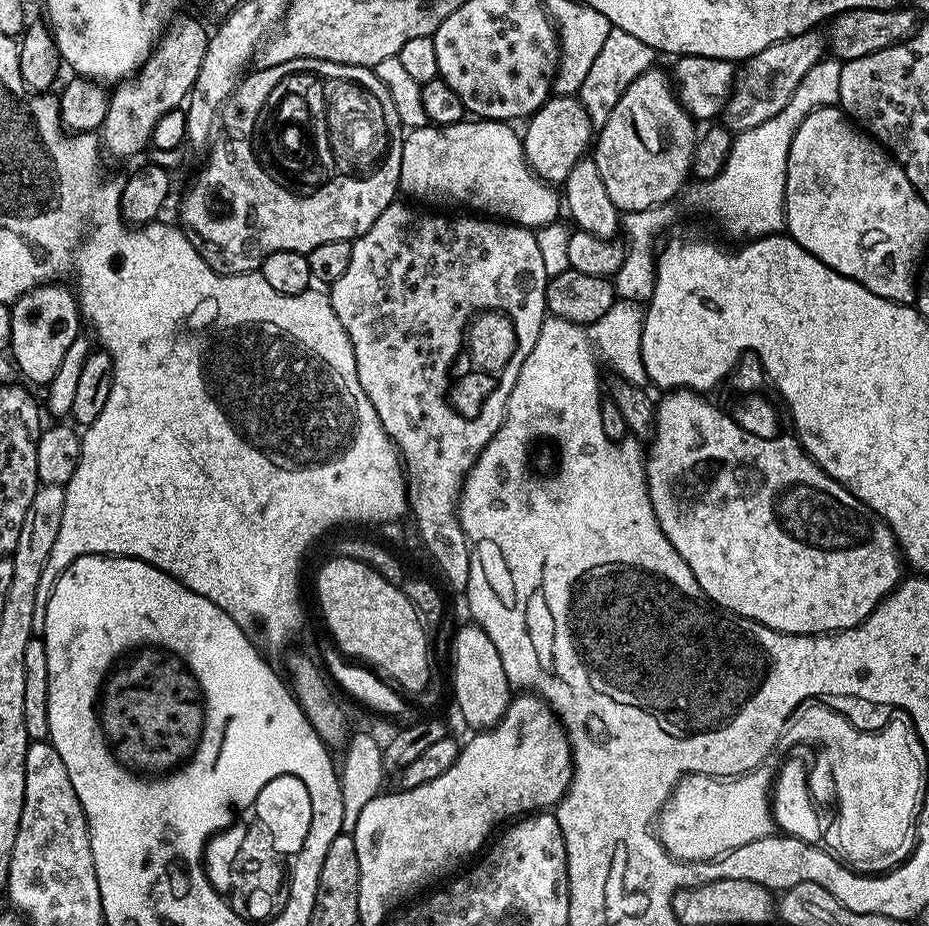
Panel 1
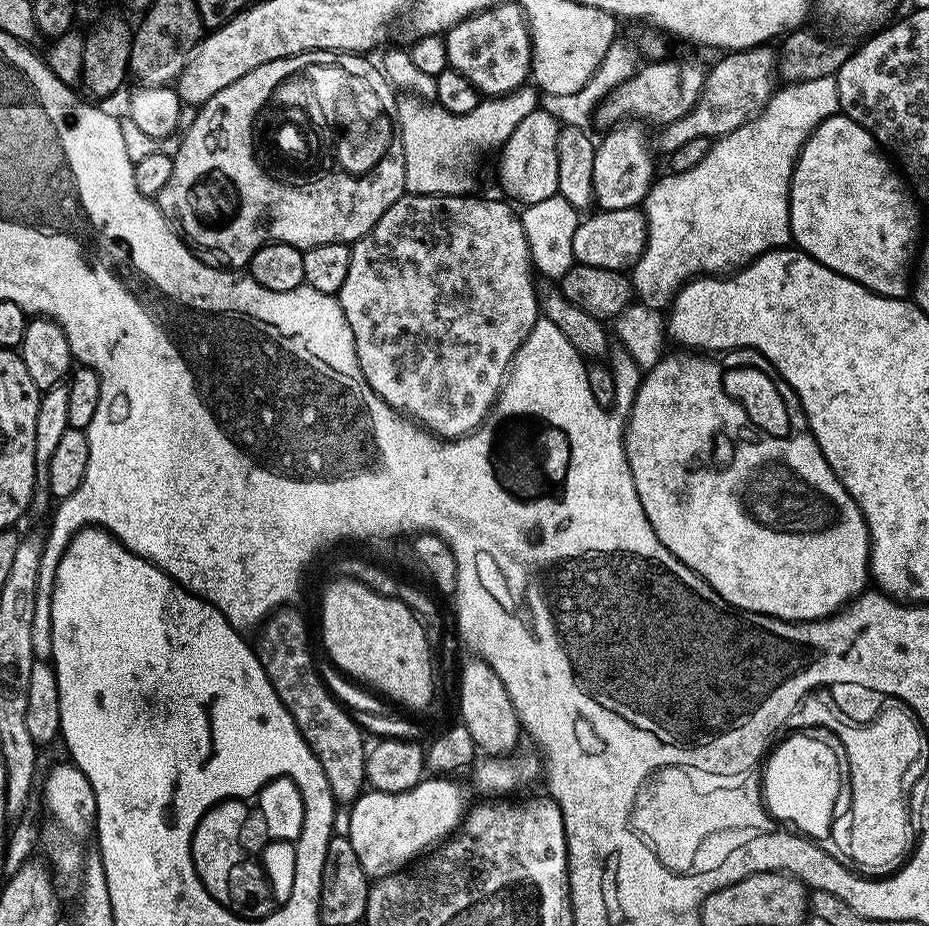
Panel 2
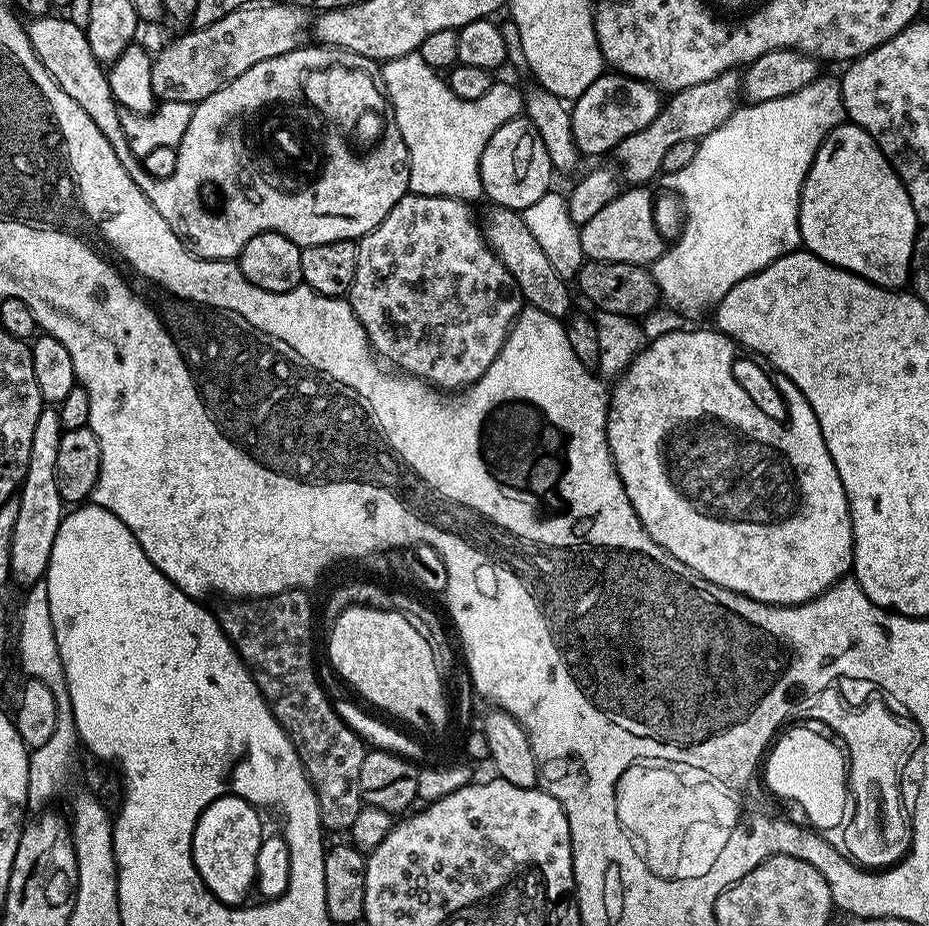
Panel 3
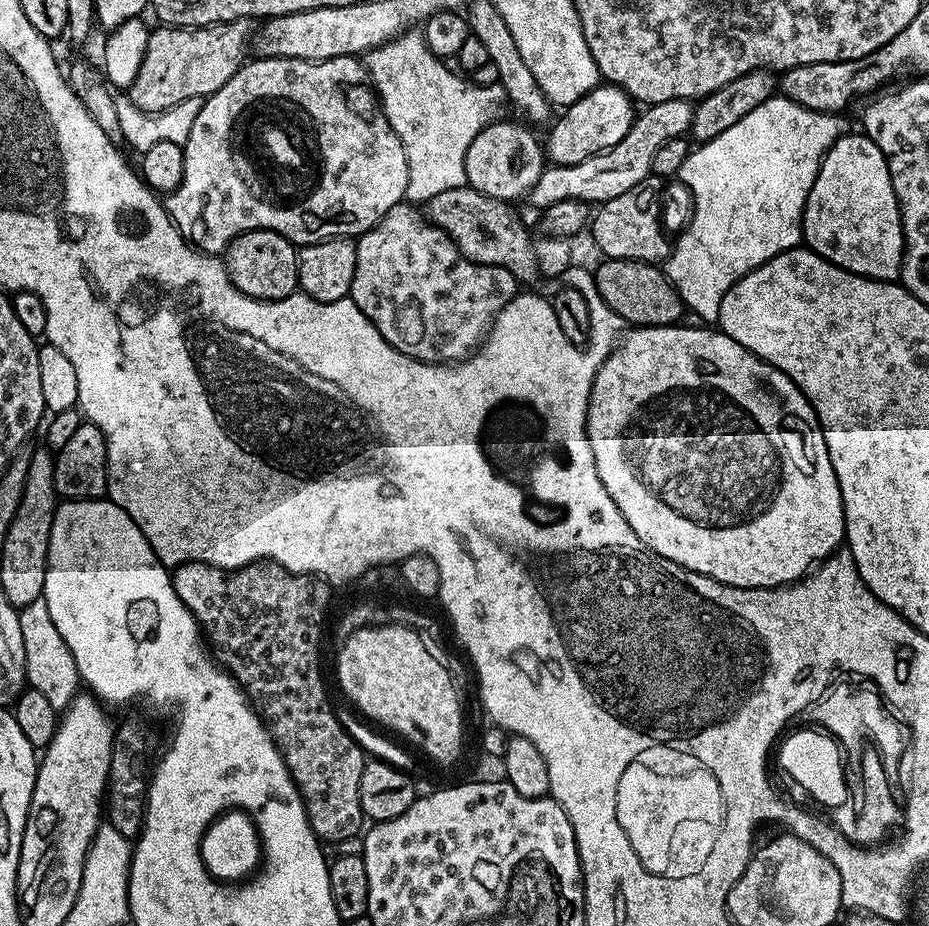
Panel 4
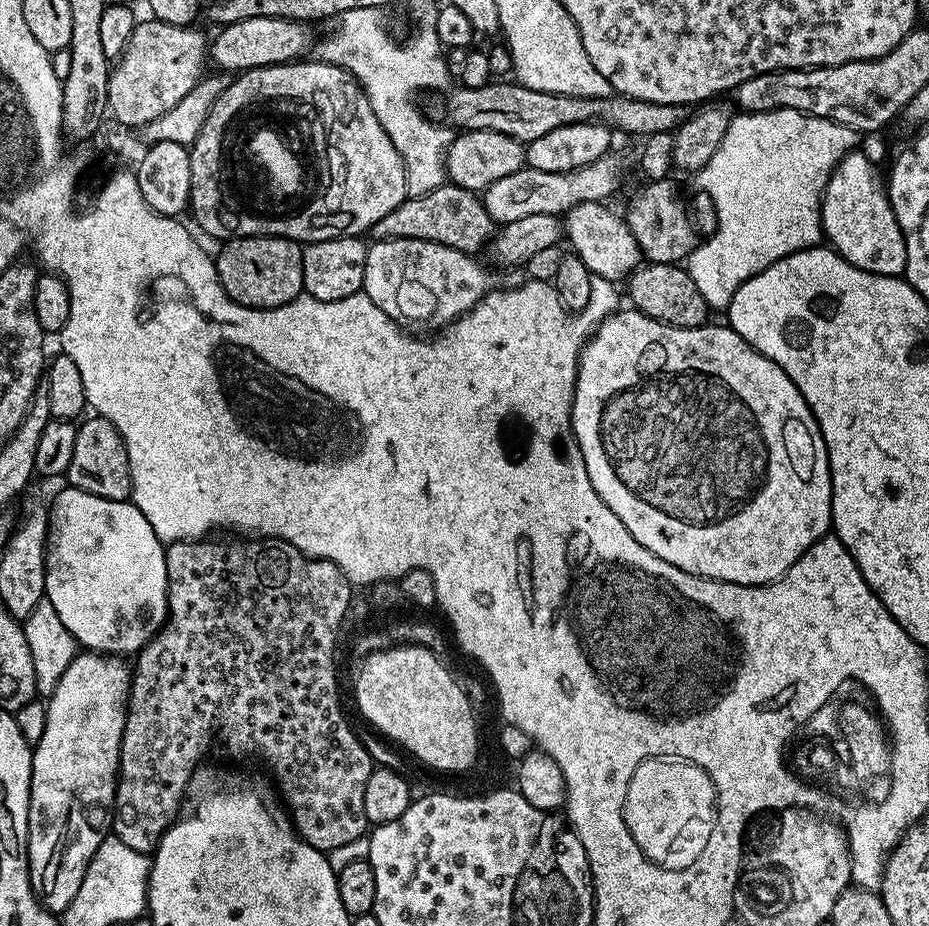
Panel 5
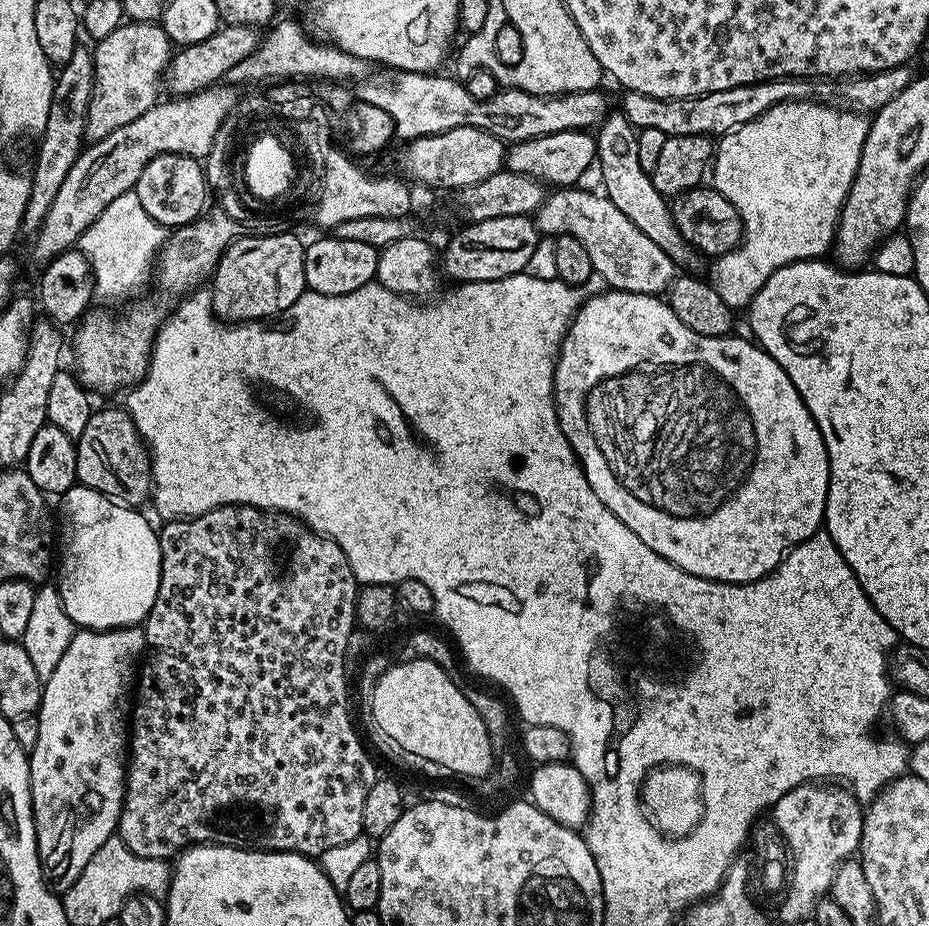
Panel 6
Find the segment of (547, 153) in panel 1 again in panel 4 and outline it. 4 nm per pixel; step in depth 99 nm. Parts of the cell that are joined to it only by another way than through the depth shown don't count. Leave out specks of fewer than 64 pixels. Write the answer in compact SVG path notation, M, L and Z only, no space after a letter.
M497 119L481 130L466 150L466 184L495 200L516 202L519 196L527 197L534 182L538 182L546 167L546 152L541 141L540 144L536 141L536 136L532 133L535 131L531 127L523 123L511 124L502 119Z

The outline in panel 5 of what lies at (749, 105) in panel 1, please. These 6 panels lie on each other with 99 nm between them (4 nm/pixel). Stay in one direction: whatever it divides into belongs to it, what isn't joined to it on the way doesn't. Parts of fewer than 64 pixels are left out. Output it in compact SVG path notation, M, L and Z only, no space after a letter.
M608 154L600 160L569 172L547 172L525 166L514 174L506 174L506 178L498 178L498 182L490 182L490 186L482 193L482 199L486 206L486 214L490 214L497 225L503 226L510 222L518 222L518 218L530 218L530 214L557 216L567 213L568 209L582 202L607 201L607 196L616 192L616 179L619 176L620 172L616 169L615 162Z

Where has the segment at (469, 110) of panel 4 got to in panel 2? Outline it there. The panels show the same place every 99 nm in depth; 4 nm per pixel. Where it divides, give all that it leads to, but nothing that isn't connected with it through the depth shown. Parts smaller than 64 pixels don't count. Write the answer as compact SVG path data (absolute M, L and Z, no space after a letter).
M527 84L504 96L481 99L480 104L469 114L454 115L435 102L428 103L416 96L406 96L397 101L397 129L403 142L406 158L405 191L415 196L465 196L474 191L472 162L480 150L497 149L509 140L514 129L528 114L539 109L539 89Z

